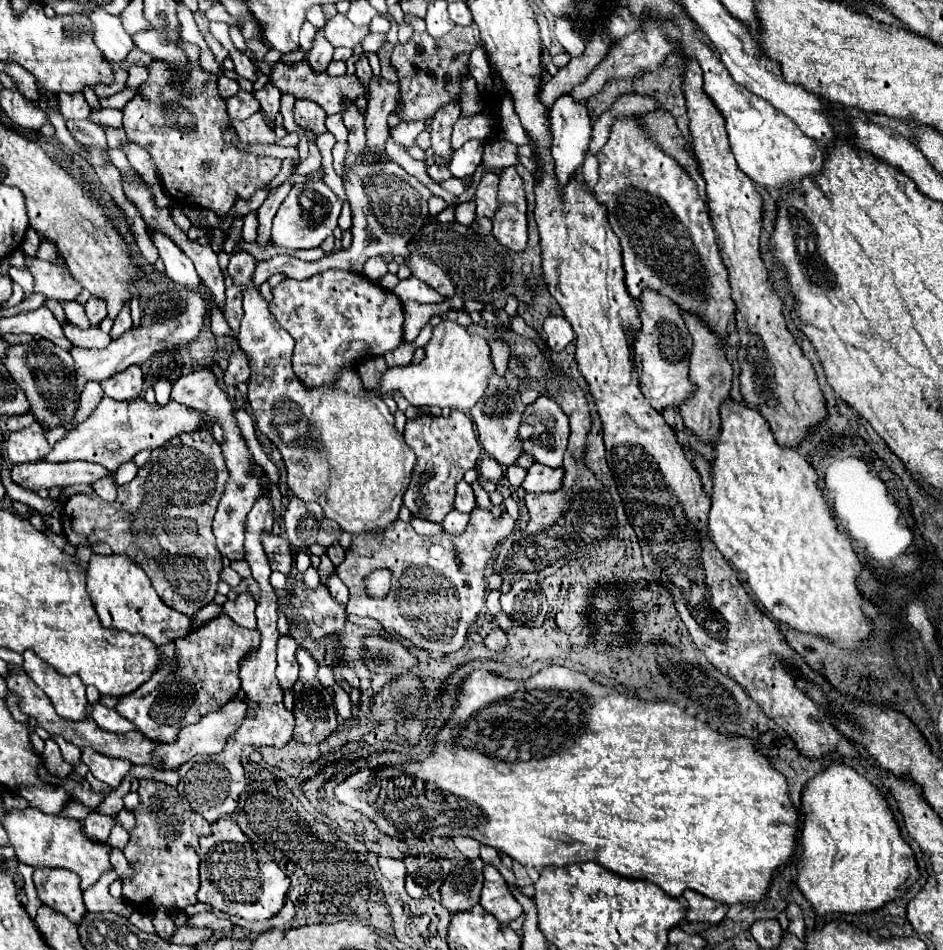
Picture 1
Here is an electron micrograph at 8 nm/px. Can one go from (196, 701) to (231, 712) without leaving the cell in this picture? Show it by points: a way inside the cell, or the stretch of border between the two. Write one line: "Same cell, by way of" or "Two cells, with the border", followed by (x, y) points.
Two cells, with the border (157, 744), (175, 743), (178, 733), (184, 727), (197, 723), (208, 713), (219, 711), (229, 700), (236, 698)

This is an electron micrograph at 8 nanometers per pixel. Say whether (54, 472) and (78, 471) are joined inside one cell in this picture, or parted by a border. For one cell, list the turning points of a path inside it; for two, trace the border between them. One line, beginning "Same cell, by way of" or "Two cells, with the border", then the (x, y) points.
Same cell, by way of (66, 467)

